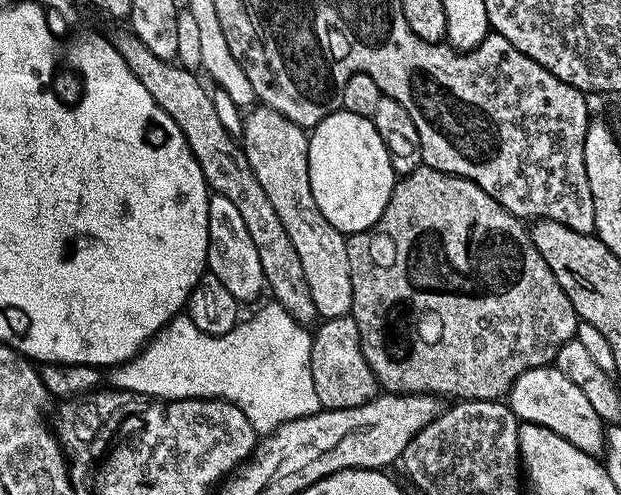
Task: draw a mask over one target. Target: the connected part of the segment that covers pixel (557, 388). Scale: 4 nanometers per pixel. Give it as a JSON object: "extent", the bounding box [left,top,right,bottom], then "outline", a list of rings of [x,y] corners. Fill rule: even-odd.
{"extent":[509,365,605,455],"outline":[[[542,365],[525,371],[511,385],[509,404],[520,422],[540,425],[573,443],[581,451],[599,455],[605,449],[605,423],[593,411],[593,403],[585,399],[581,387],[573,379],[565,379],[561,371],[551,365]]]}

